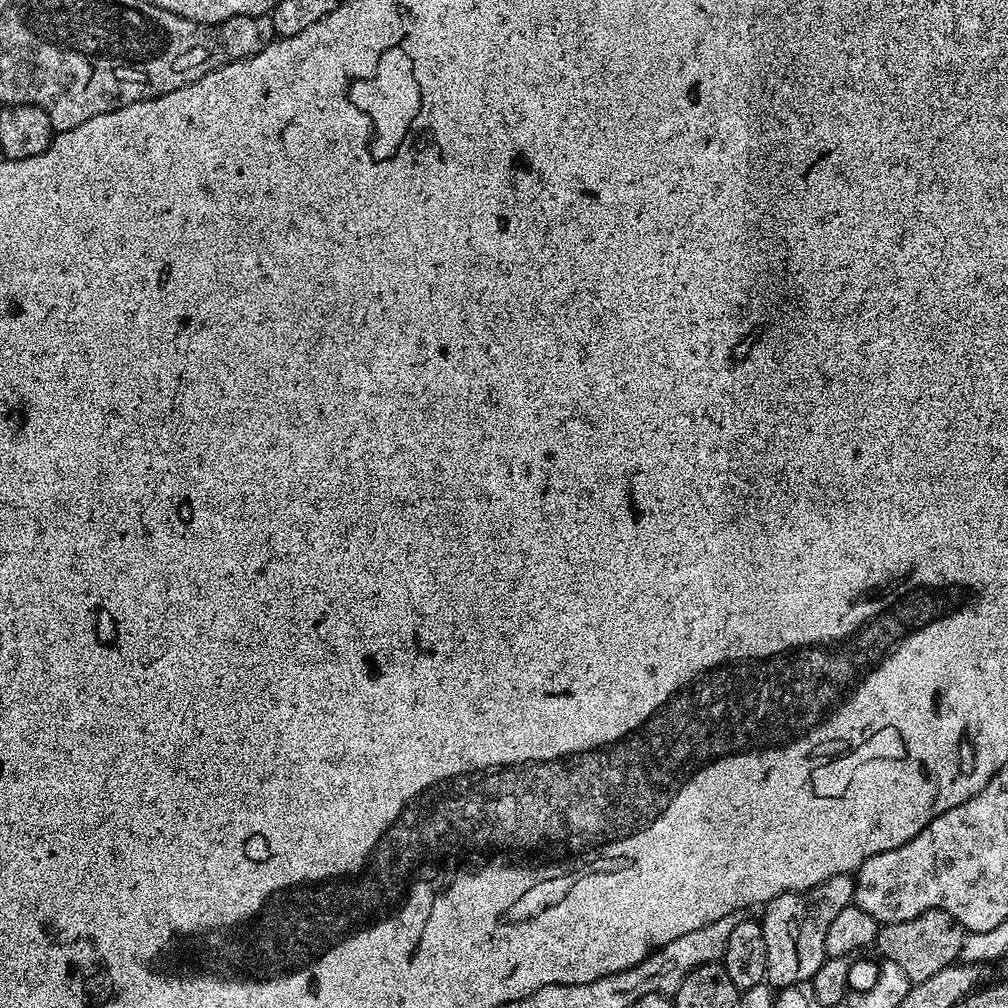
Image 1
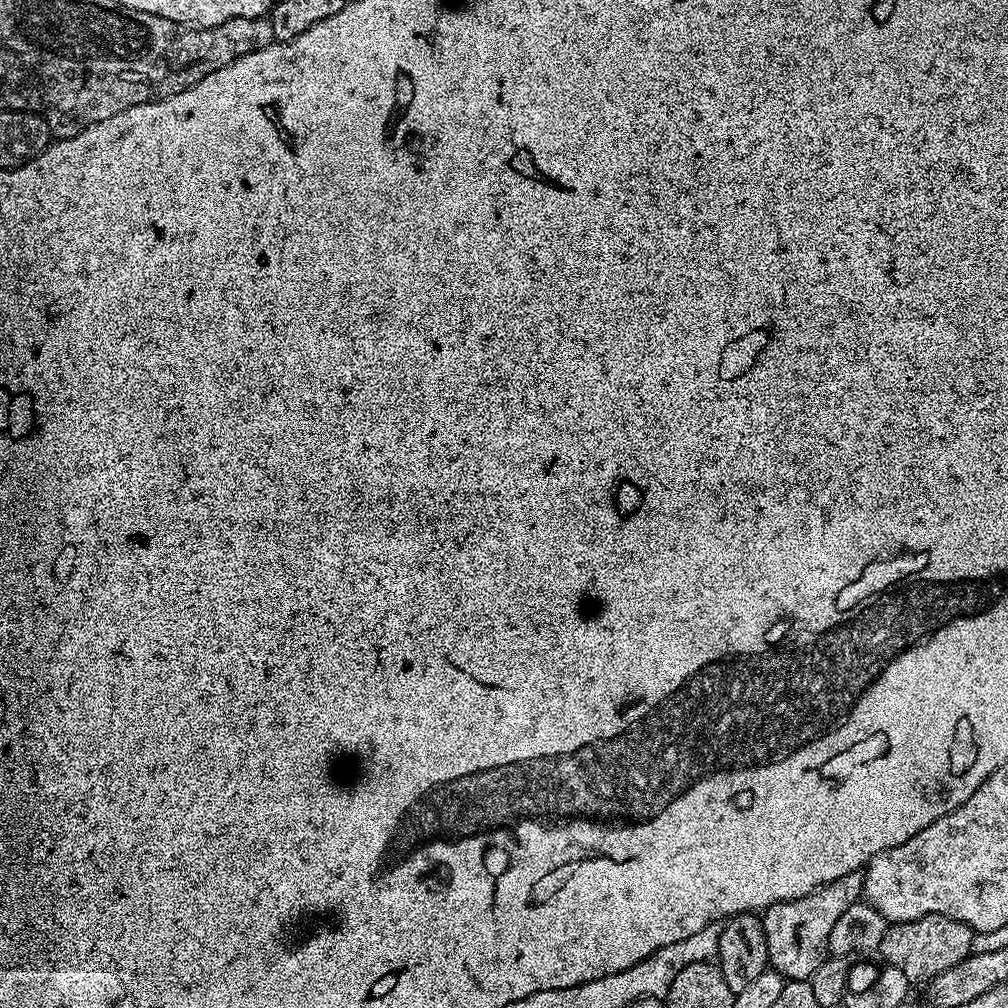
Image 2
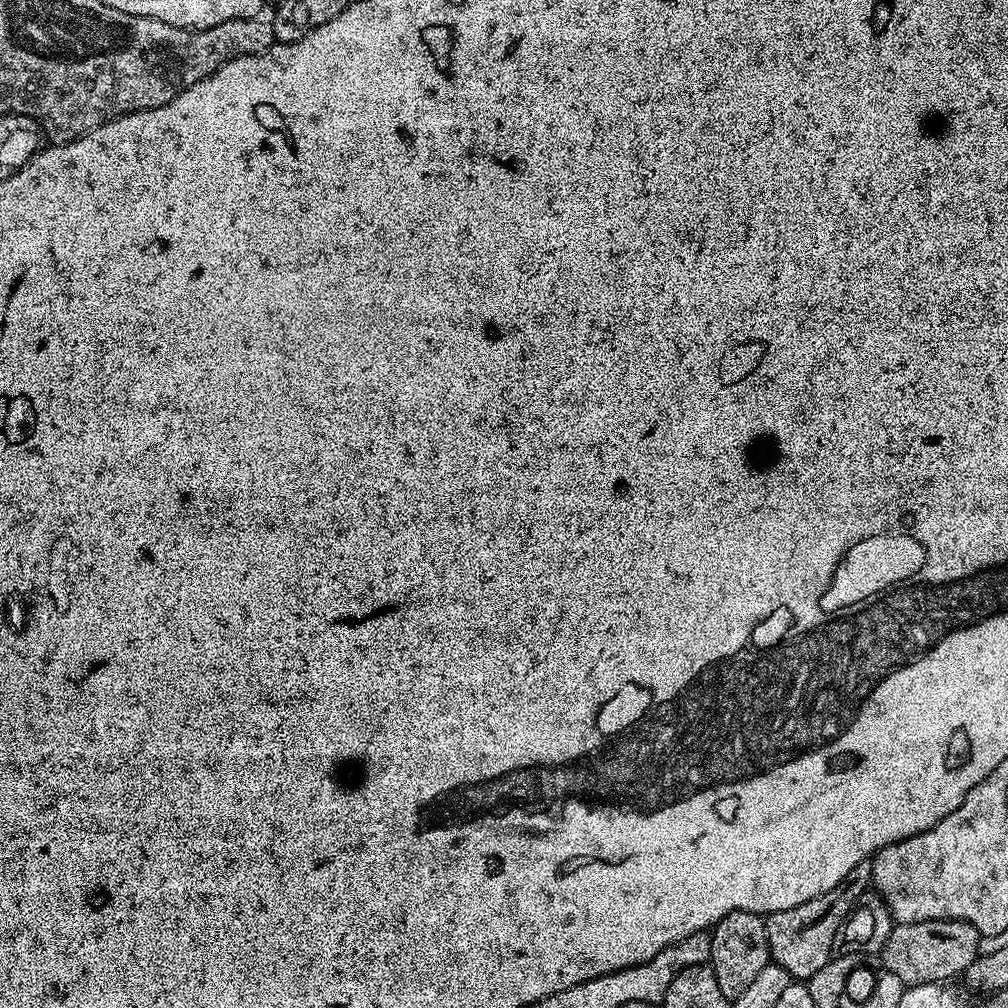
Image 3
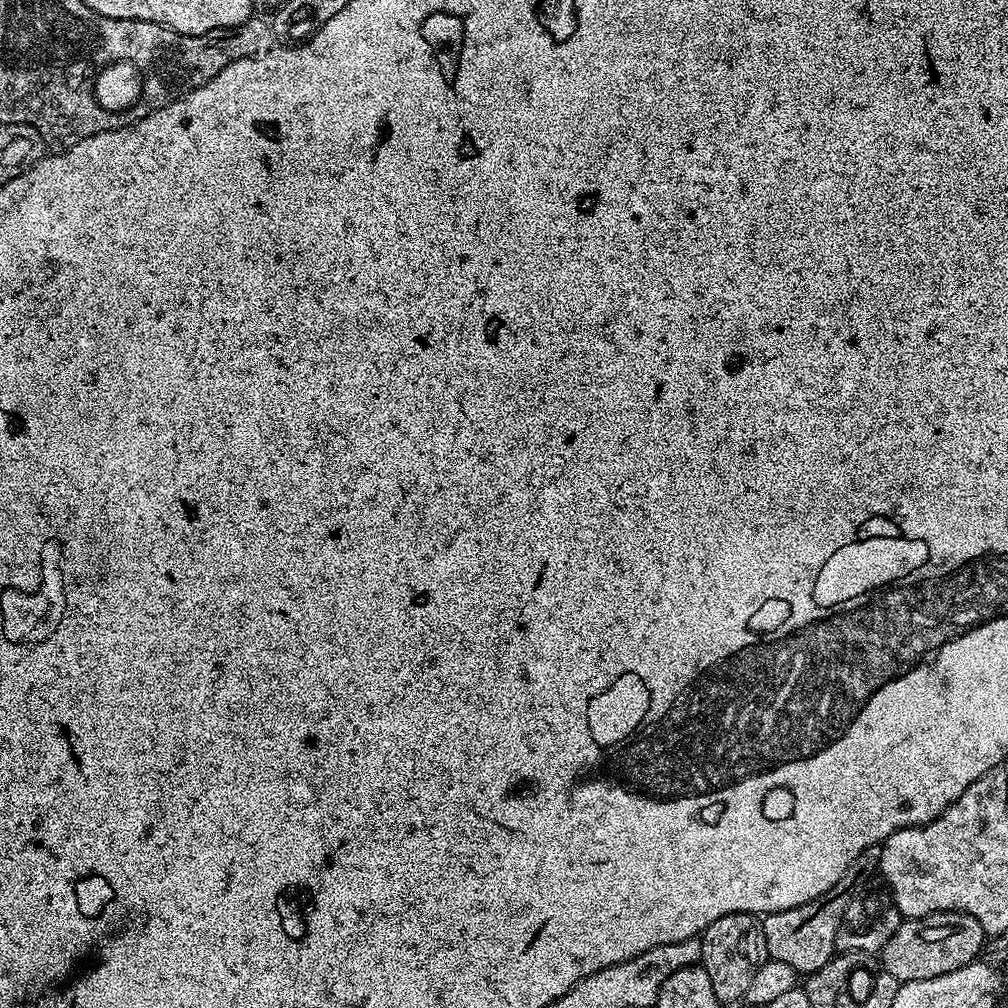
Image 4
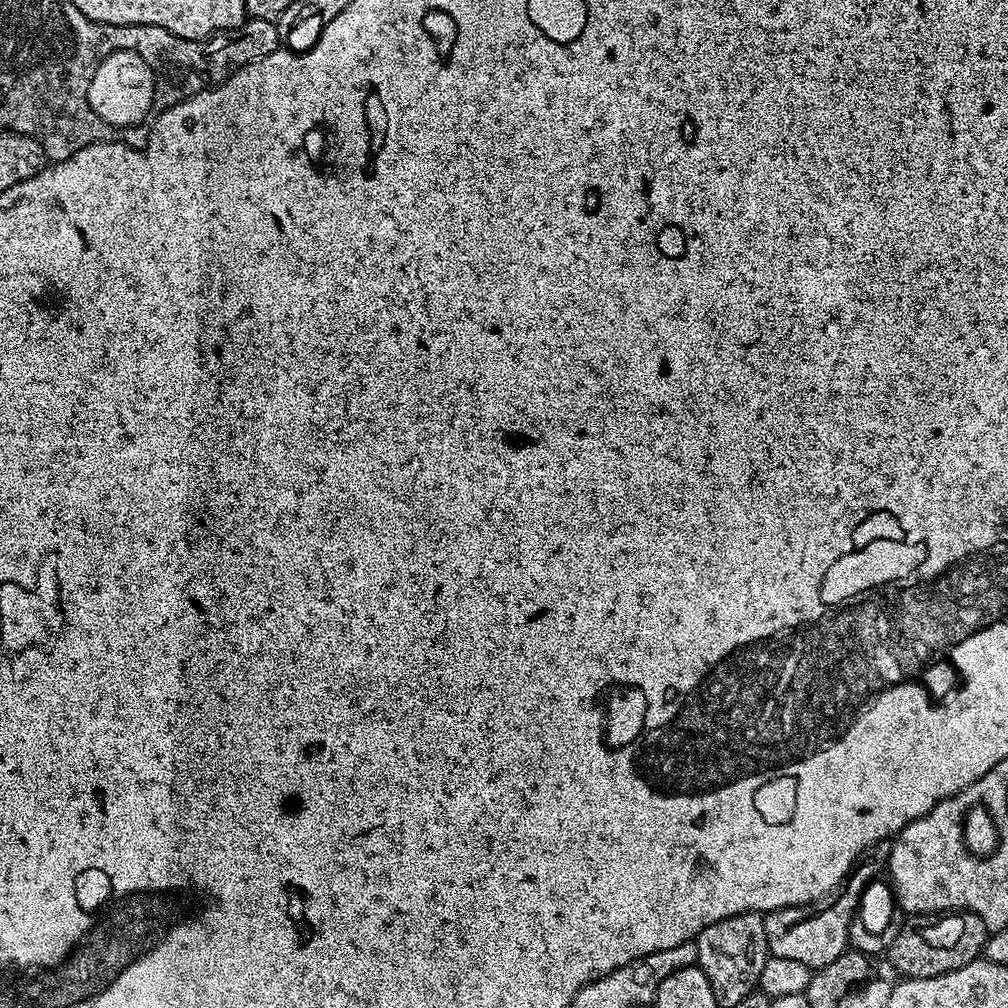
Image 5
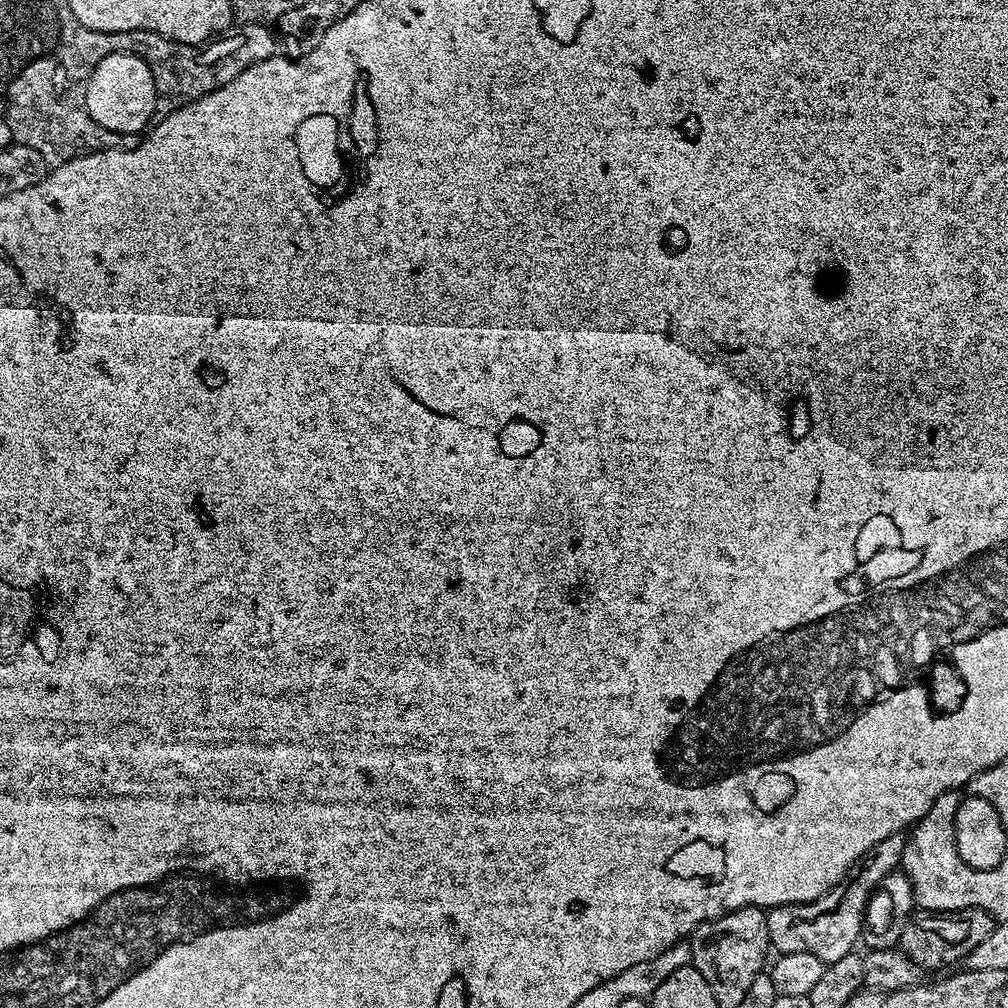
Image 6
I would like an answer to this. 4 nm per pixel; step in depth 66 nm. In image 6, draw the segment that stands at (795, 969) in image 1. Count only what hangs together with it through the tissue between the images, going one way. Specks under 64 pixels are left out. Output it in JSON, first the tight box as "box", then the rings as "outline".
{"box":[768,832,904,965],"outline":[[[895,832],[884,836],[882,842],[870,846],[862,858],[856,860],[856,865],[844,879],[838,881],[826,894],[822,894],[817,900],[802,902],[801,904],[783,904],[768,912],[768,942],[777,953],[780,954],[814,954],[823,964],[830,965],[838,962],[838,958],[846,958],[857,947],[860,940],[860,931],[866,928],[866,913],[869,911],[868,899],[872,891],[891,874],[900,868],[900,855],[904,853],[904,832]]]}

